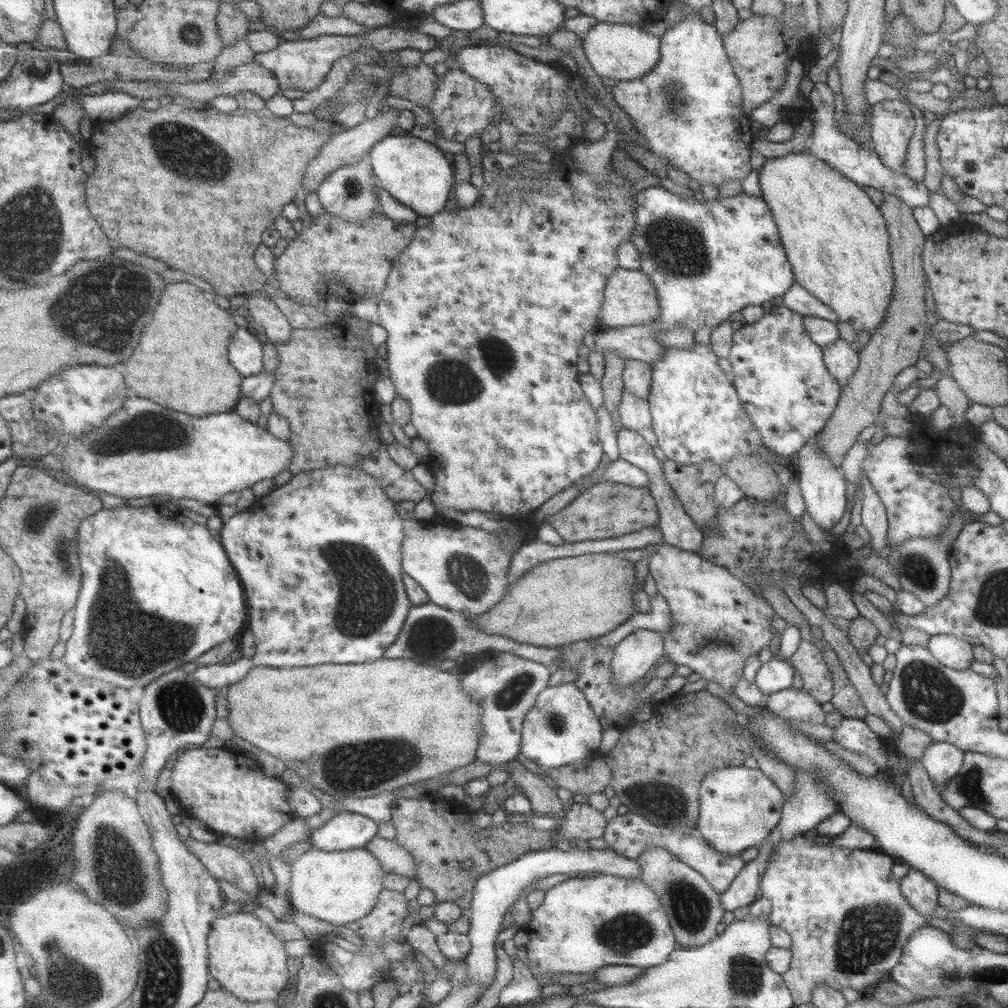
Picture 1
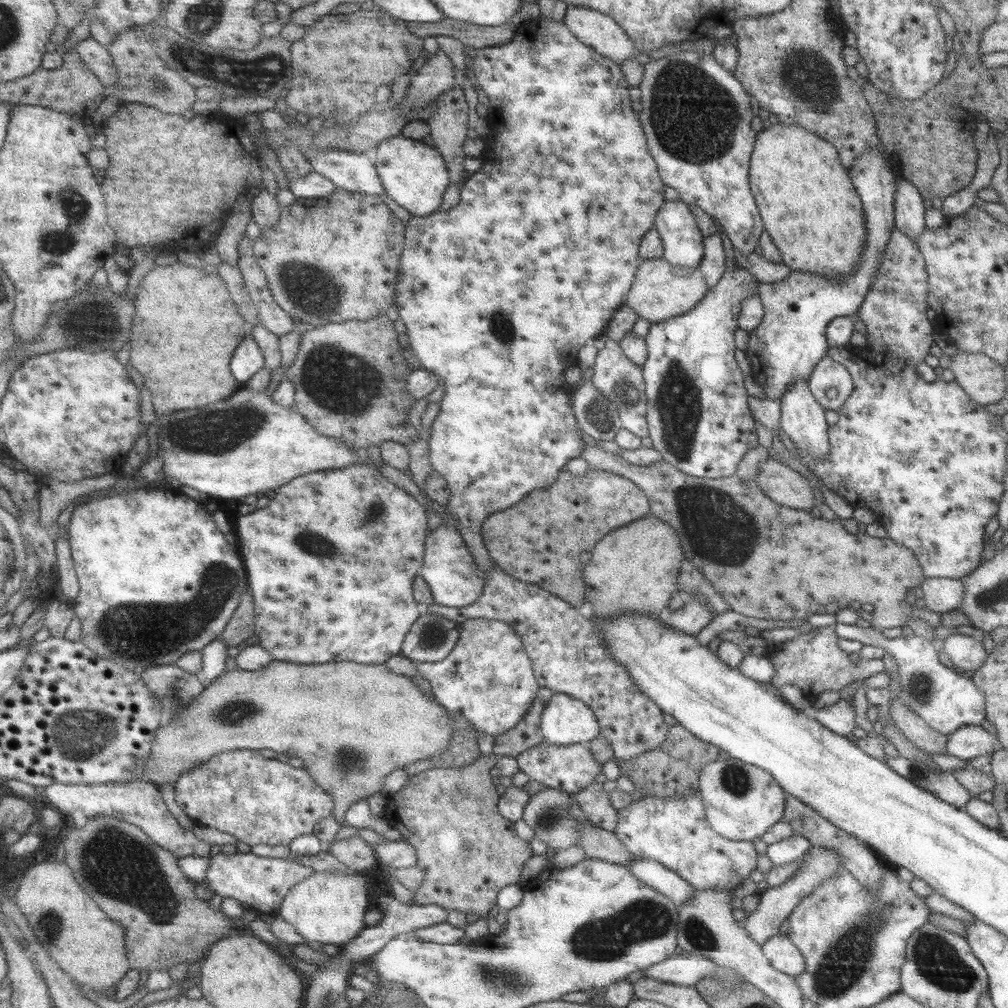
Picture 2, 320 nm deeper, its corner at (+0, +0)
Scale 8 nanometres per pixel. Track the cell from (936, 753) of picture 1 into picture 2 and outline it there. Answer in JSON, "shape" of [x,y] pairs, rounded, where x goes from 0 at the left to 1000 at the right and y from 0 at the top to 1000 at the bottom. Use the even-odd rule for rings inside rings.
{"shape":[[[957,719],[939,730],[938,745],[953,754],[962,754],[984,746],[988,732],[973,719]]]}

